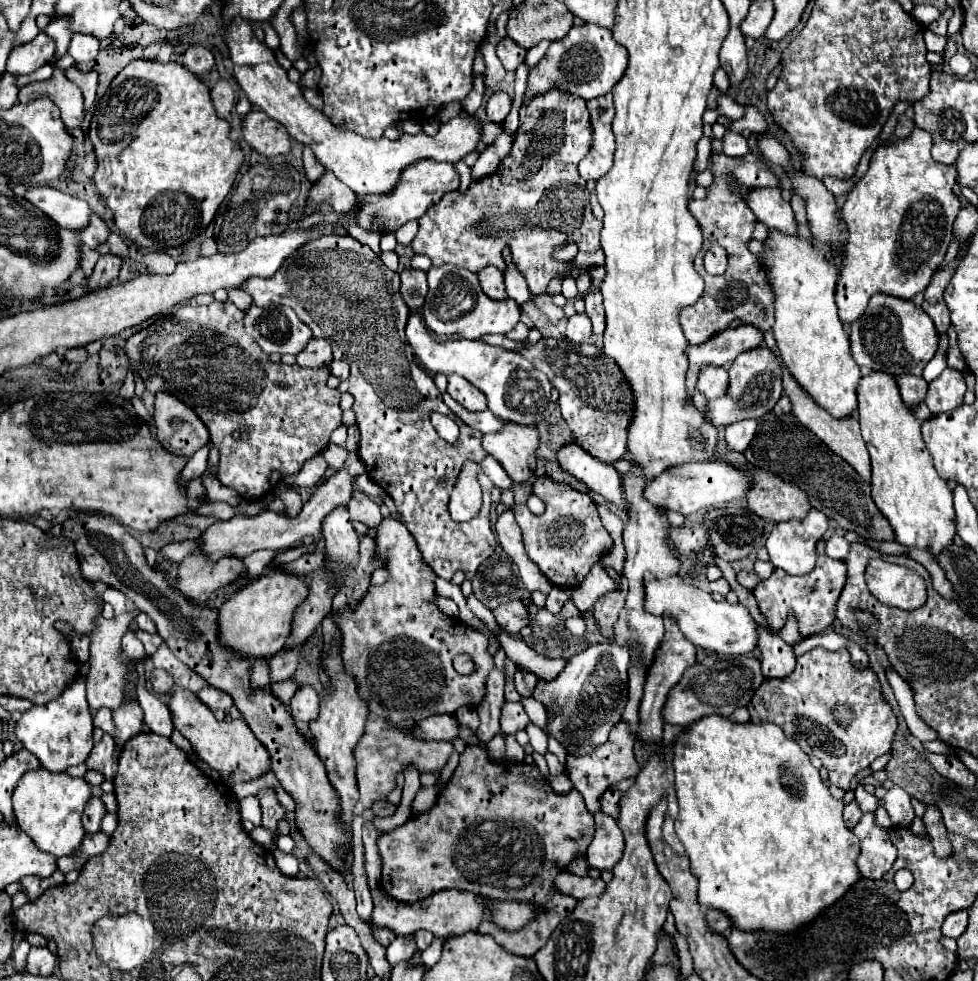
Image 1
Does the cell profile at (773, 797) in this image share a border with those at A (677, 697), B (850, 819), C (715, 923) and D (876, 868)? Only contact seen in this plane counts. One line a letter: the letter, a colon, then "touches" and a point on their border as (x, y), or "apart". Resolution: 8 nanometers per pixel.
A: touches (708, 716)
B: touches (843, 820)
C: touches (723, 912)
D: touches (858, 852)

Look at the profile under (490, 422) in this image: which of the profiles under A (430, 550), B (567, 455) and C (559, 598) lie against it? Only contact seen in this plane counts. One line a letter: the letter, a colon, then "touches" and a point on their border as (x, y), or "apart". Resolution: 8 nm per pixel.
A: touches (458, 416)
B: apart
C: apart

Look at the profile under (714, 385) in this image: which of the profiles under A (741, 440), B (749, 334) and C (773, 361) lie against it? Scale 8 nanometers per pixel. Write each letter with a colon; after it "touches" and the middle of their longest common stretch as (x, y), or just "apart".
A: apart
B: touches (702, 368)
C: touches (726, 389)

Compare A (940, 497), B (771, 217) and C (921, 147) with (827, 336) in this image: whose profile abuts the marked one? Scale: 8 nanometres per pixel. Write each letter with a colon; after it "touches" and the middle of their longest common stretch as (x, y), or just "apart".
A: touches (856, 394)
B: touches (782, 231)
C: touches (834, 295)

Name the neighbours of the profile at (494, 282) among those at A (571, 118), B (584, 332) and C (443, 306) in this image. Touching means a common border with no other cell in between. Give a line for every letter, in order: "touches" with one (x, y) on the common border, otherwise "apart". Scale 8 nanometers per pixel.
A: touches (493, 266)
B: apart
C: touches (485, 293)

